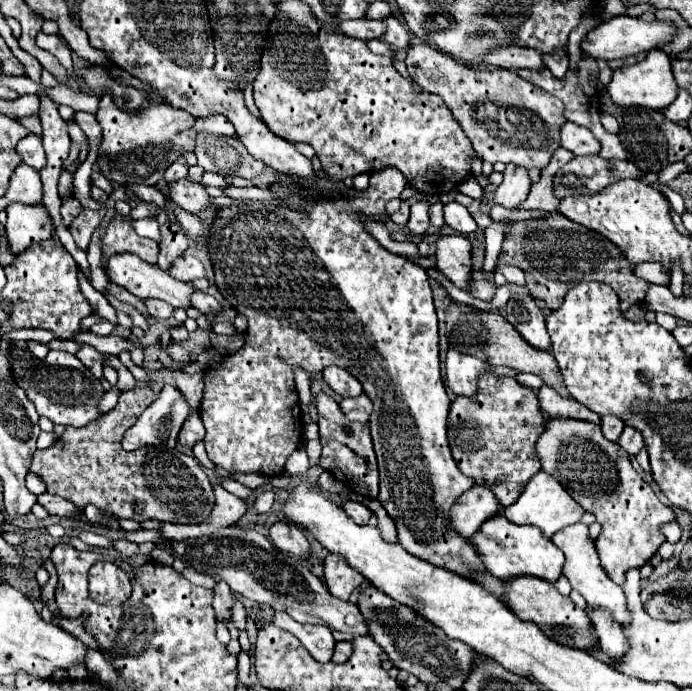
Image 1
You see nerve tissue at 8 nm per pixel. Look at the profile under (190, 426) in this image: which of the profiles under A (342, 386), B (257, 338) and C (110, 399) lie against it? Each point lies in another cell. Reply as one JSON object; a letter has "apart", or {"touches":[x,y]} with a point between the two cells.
{"A":"apart","B":{"touches":[202,423]},"C":"apart"}

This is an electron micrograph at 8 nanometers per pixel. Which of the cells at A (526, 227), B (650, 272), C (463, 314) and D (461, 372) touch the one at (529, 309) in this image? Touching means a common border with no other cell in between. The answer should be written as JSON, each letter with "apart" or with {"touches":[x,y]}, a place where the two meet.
{"A":{"touches":[529,292]},"B":"apart","C":{"touches":[523,337]},"D":"apart"}

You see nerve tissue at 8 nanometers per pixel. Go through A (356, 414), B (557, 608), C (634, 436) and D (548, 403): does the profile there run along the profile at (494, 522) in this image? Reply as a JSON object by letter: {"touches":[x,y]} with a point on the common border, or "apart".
{"A":"apart","B":{"touches":[530,575]},"C":"apart","D":"apart"}

